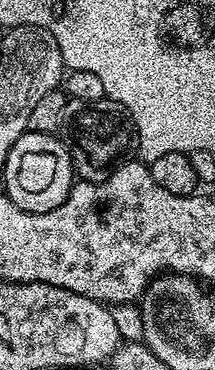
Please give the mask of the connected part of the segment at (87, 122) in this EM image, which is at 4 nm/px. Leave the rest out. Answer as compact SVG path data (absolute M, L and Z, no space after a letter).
M100 98L94 102L65 103L63 138L73 161L73 173L82 182L105 182L113 171L135 154L135 131L129 113L117 102Z

